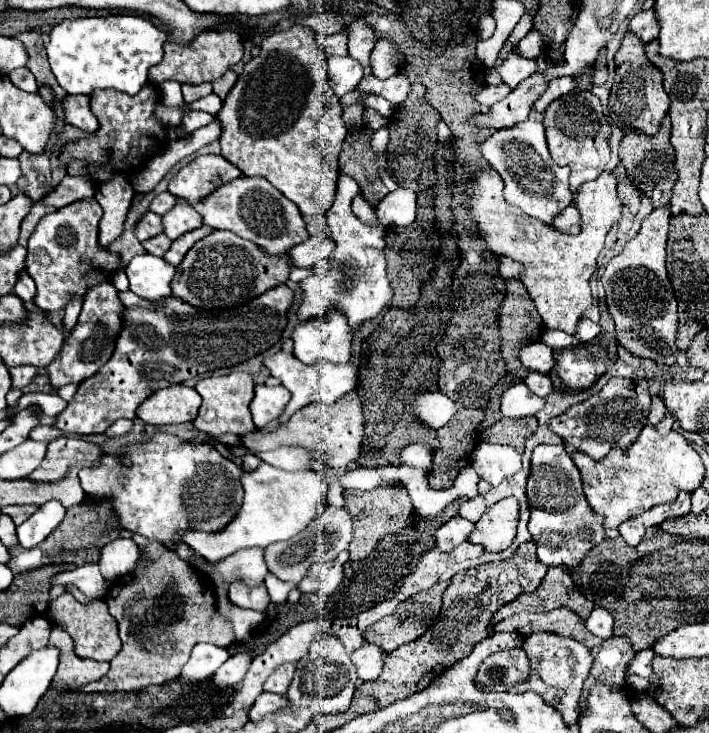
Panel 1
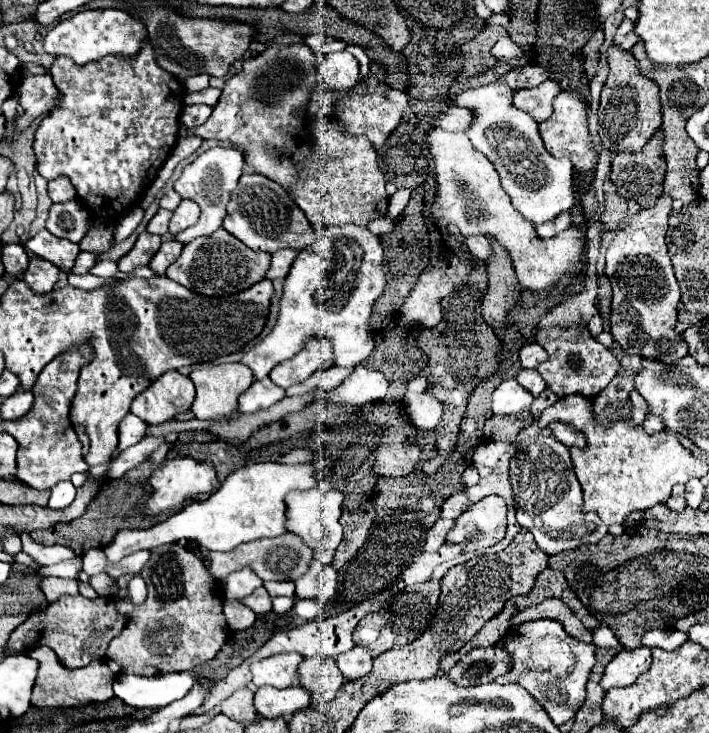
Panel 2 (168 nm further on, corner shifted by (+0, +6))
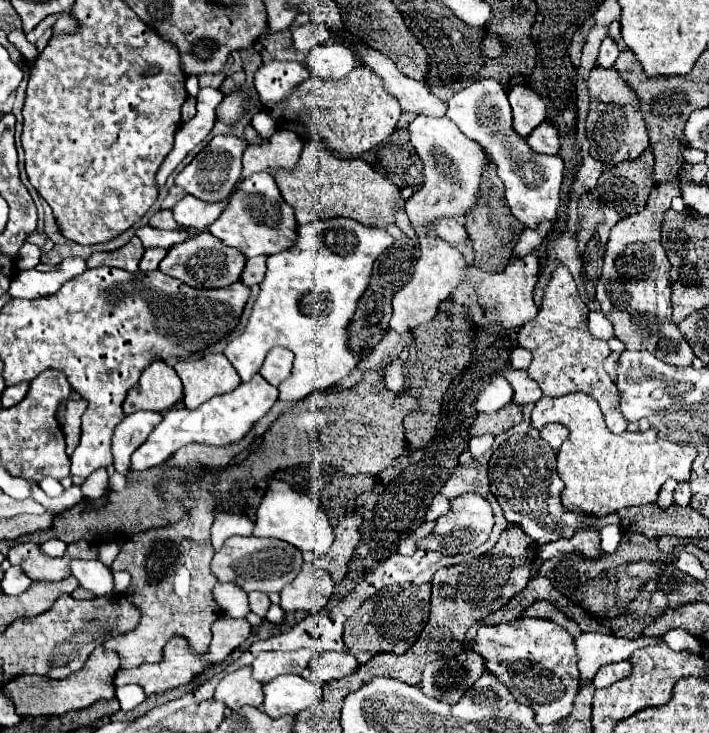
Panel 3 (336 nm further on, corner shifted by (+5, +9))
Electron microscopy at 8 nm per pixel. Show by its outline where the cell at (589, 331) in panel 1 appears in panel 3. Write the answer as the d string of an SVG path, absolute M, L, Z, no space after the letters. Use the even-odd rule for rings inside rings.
M595 310L595 312L589 314L589 330L591 330L591 334L593 334L595 338L599 338L599 340L609 340L609 338L615 336L611 322L609 322L609 320L605 318L605 314L599 312L599 310Z

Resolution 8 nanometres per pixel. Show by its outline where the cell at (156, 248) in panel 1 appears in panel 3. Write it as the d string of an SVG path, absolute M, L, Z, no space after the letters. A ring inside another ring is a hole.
M133 236L123 248L117 248L113 252L93 252L85 262L87 262L87 268L113 266L113 268L121 268L127 272L137 272L143 252L145 252L145 248Z

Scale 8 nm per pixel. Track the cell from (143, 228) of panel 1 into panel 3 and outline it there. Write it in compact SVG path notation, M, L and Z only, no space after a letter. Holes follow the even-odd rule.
M159 210L155 216L151 216L149 226L159 228L159 230L183 230L183 228L173 220L171 210Z

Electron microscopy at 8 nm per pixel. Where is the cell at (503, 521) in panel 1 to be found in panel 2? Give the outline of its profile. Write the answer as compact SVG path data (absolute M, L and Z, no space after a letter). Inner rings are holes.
M488 495L456 519L446 541L492 547L506 535L506 515L508 509L504 499L500 495Z

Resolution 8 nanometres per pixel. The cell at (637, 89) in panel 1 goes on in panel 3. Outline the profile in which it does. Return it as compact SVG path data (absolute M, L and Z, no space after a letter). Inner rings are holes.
M601 66L591 70L587 80L589 88L589 114L587 114L587 140L589 154L609 166L625 160L635 160L649 146L647 128L639 112L639 102L635 92L617 76L613 68L605 70Z

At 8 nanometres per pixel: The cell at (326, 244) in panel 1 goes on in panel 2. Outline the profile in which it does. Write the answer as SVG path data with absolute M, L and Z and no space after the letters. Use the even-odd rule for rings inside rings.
M282 249L282 251L276 251L272 255L272 267L270 271L266 273L268 279L278 279L278 277L286 277L286 271L290 269L290 263L292 259L298 257L298 251L290 251L290 249Z

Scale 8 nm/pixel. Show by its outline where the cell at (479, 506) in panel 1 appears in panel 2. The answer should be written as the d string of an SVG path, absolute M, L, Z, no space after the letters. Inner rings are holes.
M466 491L454 493L442 505L442 519L458 519L468 507L470 507L470 499L468 499Z

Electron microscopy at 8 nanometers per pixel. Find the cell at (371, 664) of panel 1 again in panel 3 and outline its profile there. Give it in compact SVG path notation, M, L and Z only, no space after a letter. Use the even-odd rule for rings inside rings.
M325 652L321 656L315 656L309 662L309 668L313 668L313 672L317 674L317 678L321 678L323 682L329 682L331 678L339 680L343 676L349 676L357 670L357 660L351 652L339 654L339 652Z

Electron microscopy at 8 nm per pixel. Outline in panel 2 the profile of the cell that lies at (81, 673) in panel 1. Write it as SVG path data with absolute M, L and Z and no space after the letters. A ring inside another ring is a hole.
M36 647L28 651L28 655L40 661L38 679L36 679L34 693L32 693L32 705L36 707L56 707L56 705L58 707L78 707L84 703L102 703L114 697L114 691L112 691L114 673L106 667L104 661L94 661L86 667L70 671L68 667L62 667L58 655L54 655L50 647Z

